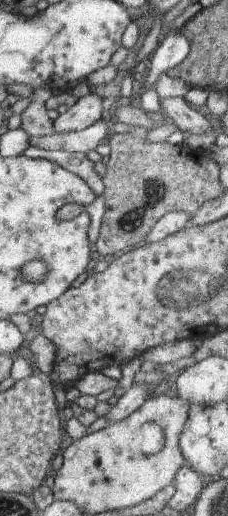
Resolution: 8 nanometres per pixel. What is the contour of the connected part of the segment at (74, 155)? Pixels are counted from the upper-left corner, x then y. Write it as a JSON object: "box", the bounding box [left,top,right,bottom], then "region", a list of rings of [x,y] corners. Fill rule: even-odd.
{"box":[21,146,104,195],"region":[[[31,146],[26,147],[21,156],[28,158],[47,158],[63,169],[78,175],[94,195],[101,194],[104,190],[102,179],[93,170],[94,163],[81,152],[45,151]]]}

